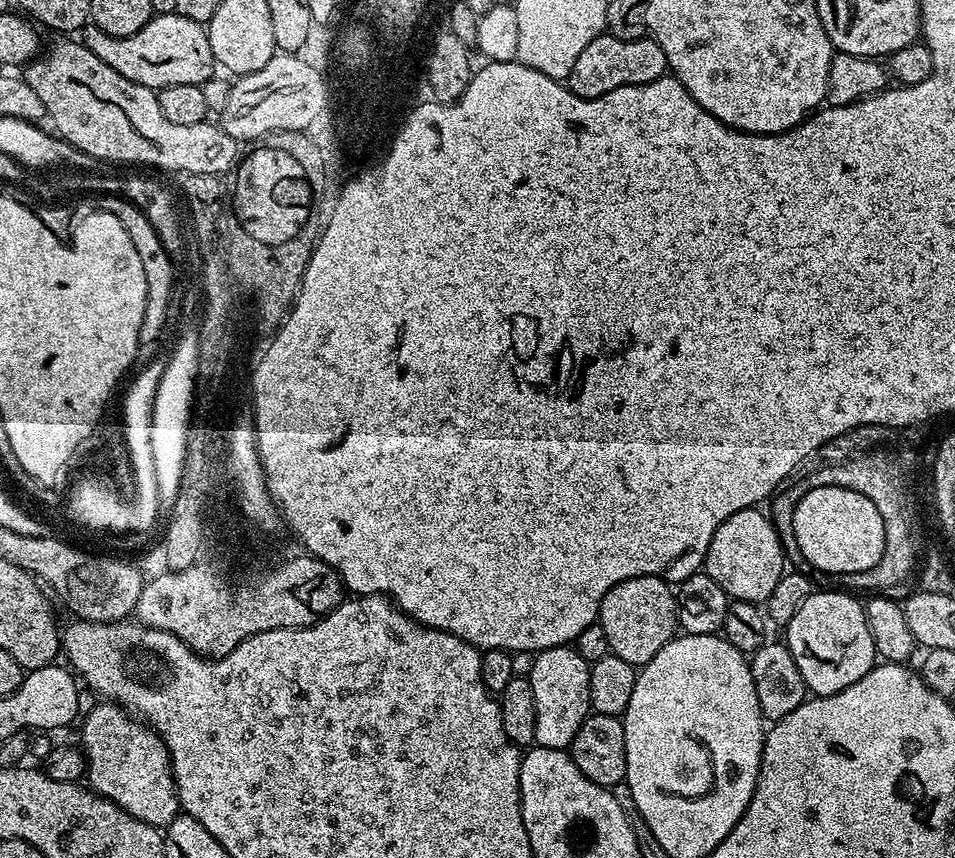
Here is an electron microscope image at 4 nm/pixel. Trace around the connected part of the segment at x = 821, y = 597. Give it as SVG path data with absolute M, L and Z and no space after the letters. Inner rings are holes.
M844 590L813 591L786 625L790 654L794 662L798 662L798 670L809 693L818 696L838 694L846 690L846 686L854 686L854 682L878 663L865 605L846 593Z

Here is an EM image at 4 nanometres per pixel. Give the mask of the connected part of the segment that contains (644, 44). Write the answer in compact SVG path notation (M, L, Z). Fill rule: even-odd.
M601 34L578 56L566 83L574 94L578 94L584 100L593 100L604 92L618 90L627 84L654 82L668 71L666 54L651 39L623 40L617 36Z

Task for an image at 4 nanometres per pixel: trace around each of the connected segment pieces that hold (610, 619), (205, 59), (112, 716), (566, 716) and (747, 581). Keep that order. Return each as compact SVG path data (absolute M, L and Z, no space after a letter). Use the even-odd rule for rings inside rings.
M635 576L618 582L602 598L598 622L606 630L611 655L634 666L643 666L677 635L676 592L658 576Z
M176 11L153 15L147 26L138 30L138 34L119 38L108 36L95 26L85 27L82 32L82 43L98 58L102 58L106 66L118 70L122 78L130 78L130 82L153 90L179 84L202 85L205 80L214 76L214 61L207 27L180 16Z
M115 702L96 703L100 704L83 713L84 725L80 728L79 743L86 761L87 787L139 820L156 818L152 816L160 816L163 812L165 821L173 820L178 814L176 781L163 738L147 723L129 715L121 705Z
M572 646L548 648L545 652L535 653L533 669L527 677L534 690L535 743L539 747L567 749L574 734L578 734L578 726L582 726L592 712L589 667L589 661L583 660Z
M759 507L738 510L738 514L730 514L714 530L714 538L710 538L710 546L706 550L706 558L702 571L732 600L745 600L757 606L763 605L770 598L770 590L778 586L781 576L786 571L784 551L771 519L760 513Z

